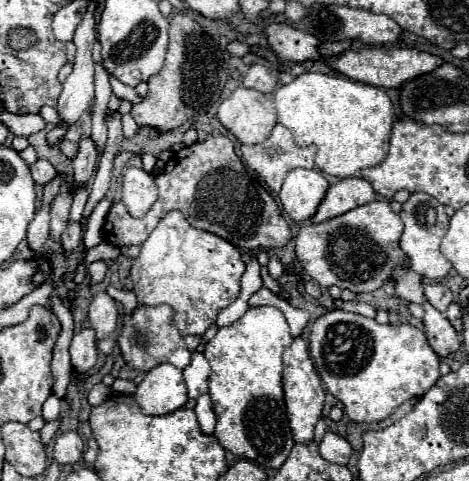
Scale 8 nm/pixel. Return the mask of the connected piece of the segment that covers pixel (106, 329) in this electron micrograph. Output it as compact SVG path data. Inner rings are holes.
M106 291L98 293L92 299L88 309L88 321L90 321L90 327L96 331L98 341L110 337L116 331L118 307L116 307L116 301Z

